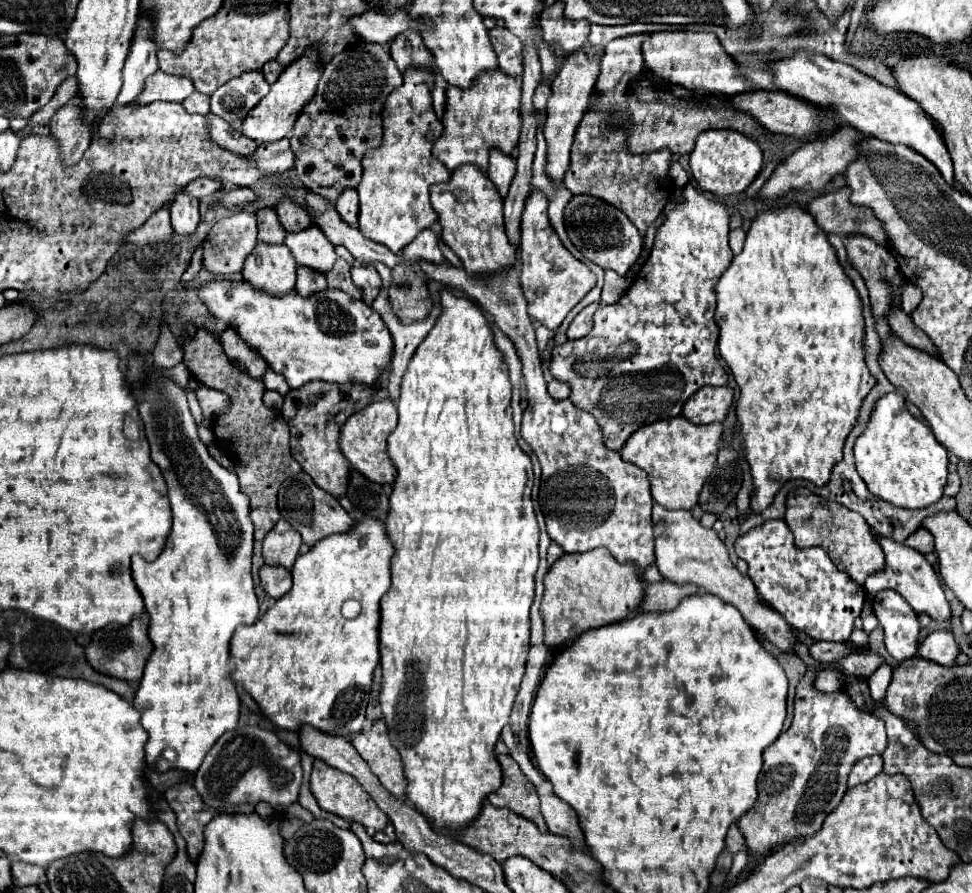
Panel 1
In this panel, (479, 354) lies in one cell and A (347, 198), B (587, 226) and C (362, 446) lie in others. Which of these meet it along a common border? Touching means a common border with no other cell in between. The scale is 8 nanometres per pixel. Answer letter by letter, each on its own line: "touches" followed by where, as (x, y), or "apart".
A: apart
B: apart
C: touches (387, 443)

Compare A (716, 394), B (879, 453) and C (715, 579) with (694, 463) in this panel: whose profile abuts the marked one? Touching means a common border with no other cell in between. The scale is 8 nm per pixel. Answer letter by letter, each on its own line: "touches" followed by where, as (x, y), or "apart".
A: touches (698, 423)
B: apart
C: touches (670, 509)

